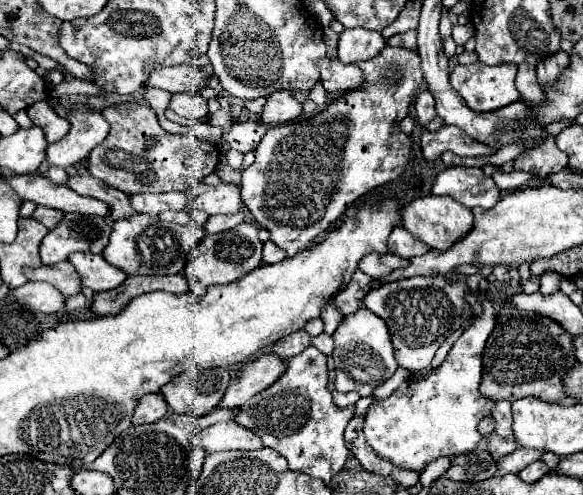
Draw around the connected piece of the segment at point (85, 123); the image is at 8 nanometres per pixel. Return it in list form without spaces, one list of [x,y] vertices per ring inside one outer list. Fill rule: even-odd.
[[[77,103],[65,107],[65,111],[65,119],[71,123],[71,129],[59,143],[47,147],[47,161],[61,169],[89,157],[91,149],[109,133],[109,123],[99,109]]]

